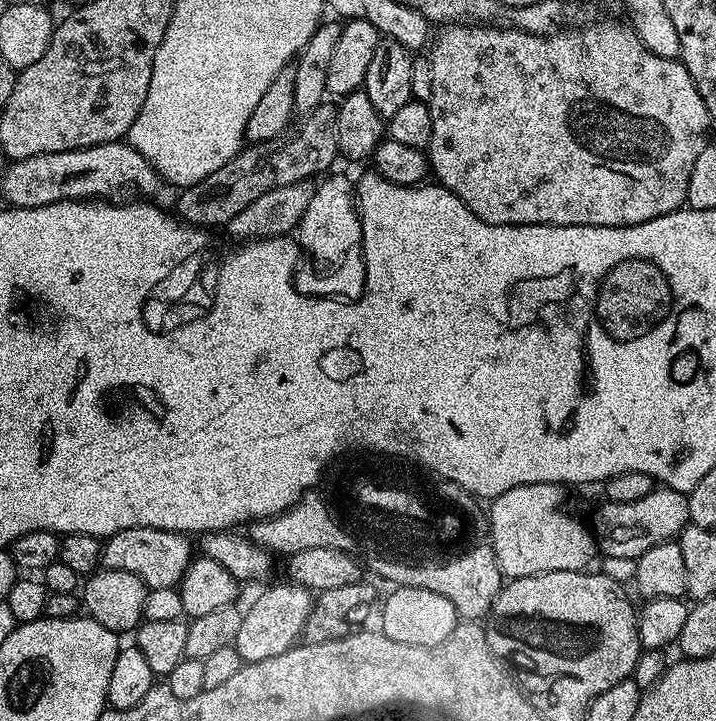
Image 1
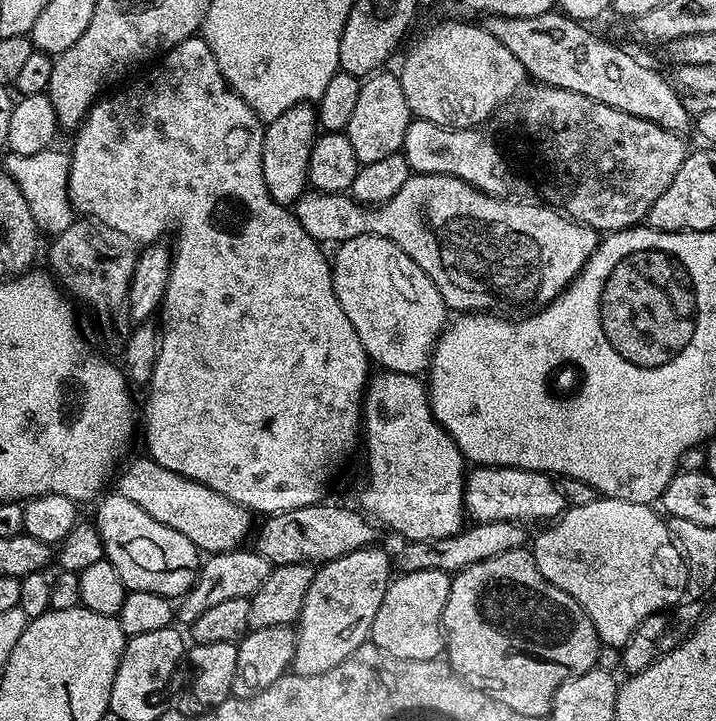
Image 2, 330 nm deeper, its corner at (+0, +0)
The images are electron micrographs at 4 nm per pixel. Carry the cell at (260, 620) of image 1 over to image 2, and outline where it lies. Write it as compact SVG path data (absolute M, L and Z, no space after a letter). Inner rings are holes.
M378 547L356 549L315 569L299 619L294 624L296 645L290 668L295 675L326 674L326 670L334 670L338 662L350 658L369 639L374 615L378 614L392 580L390 552L388 556L386 549Z

